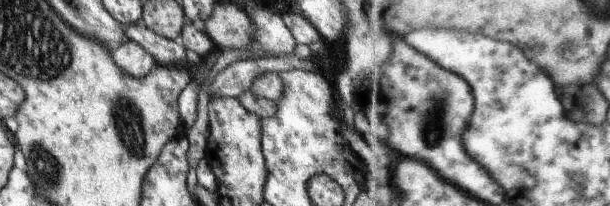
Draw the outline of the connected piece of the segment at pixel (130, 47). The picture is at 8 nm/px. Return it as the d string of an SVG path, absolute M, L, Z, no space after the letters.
M123 41L112 51L112 57L128 75L143 78L156 67L155 57L137 41Z

